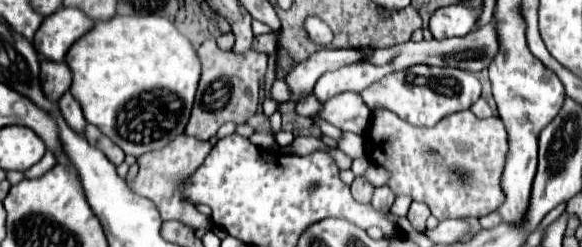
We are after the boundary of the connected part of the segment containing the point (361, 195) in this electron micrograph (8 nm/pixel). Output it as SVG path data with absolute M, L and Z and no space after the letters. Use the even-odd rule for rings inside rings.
M359 179L359 185L353 185L355 199L357 199L359 203L369 203L369 199L371 199L371 195L373 195L373 189L375 189L375 187L373 187L369 181Z

